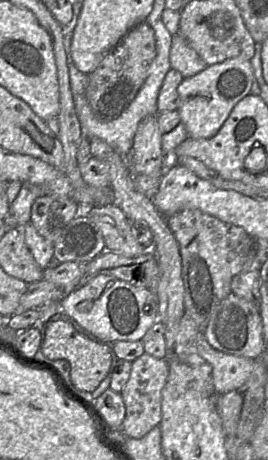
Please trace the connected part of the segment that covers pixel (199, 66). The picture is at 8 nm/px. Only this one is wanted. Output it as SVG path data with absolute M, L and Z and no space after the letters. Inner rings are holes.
M178 32L172 35L169 61L183 78L194 76L208 66Z

